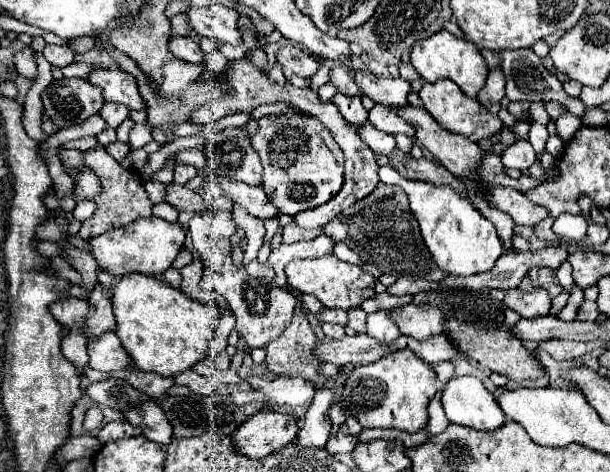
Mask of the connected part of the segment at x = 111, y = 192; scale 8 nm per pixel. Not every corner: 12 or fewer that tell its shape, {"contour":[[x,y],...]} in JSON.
{"contour":[[103,145],[85,165],[103,181],[91,235],[151,217],[139,173],[123,169]]}

